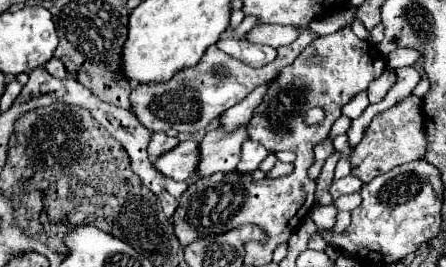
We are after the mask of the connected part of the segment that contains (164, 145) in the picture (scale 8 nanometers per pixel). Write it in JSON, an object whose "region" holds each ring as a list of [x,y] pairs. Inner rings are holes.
{"region":[[[152,133],[150,145],[148,145],[148,153],[152,159],[156,159],[158,155],[170,151],[170,147],[176,147],[178,139],[176,137],[168,137],[166,133]]]}

